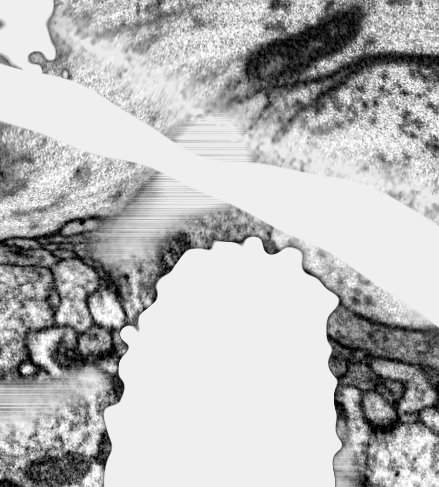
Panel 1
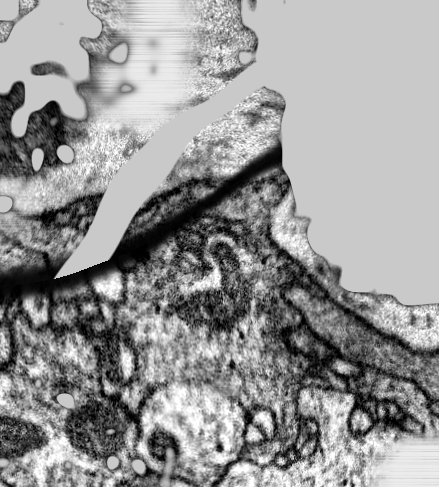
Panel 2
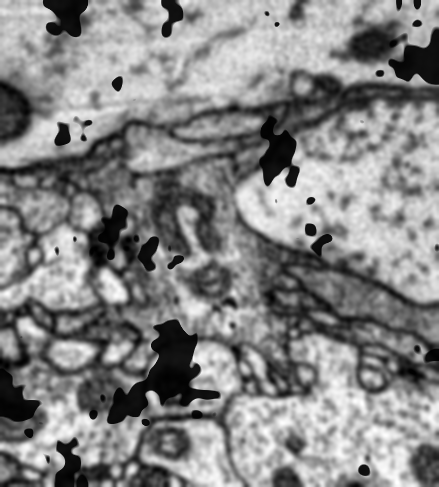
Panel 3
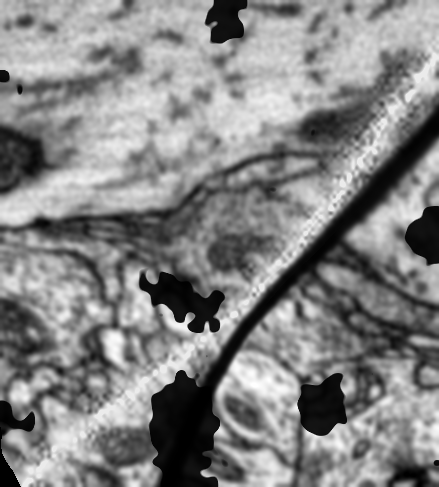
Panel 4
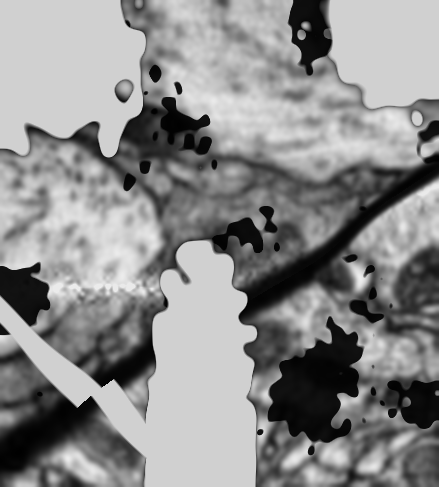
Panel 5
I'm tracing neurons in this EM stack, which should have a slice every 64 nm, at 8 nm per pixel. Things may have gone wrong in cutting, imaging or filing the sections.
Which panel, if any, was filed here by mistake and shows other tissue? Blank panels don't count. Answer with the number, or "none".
none

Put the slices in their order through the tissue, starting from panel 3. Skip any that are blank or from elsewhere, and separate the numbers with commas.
3, 2, 4, 1, 5

